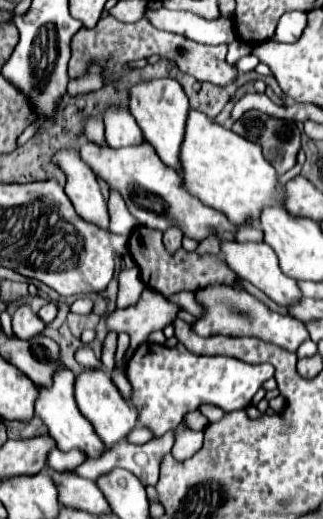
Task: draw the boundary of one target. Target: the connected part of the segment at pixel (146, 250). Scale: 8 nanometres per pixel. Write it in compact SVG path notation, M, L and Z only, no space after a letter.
M136 226L128 238L128 250L140 268L142 282L166 298L170 298L172 294L178 294L182 290L196 292L204 286L212 286L216 282L242 288L238 282L238 276L216 254L186 252L184 248L176 250L176 254L168 254L168 250L162 244L162 232L160 230L148 230L146 226Z

